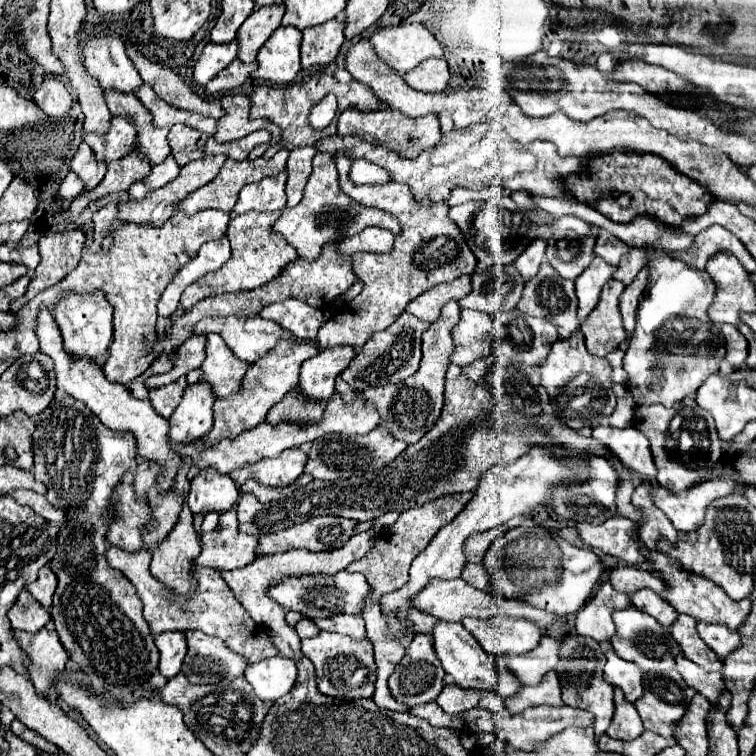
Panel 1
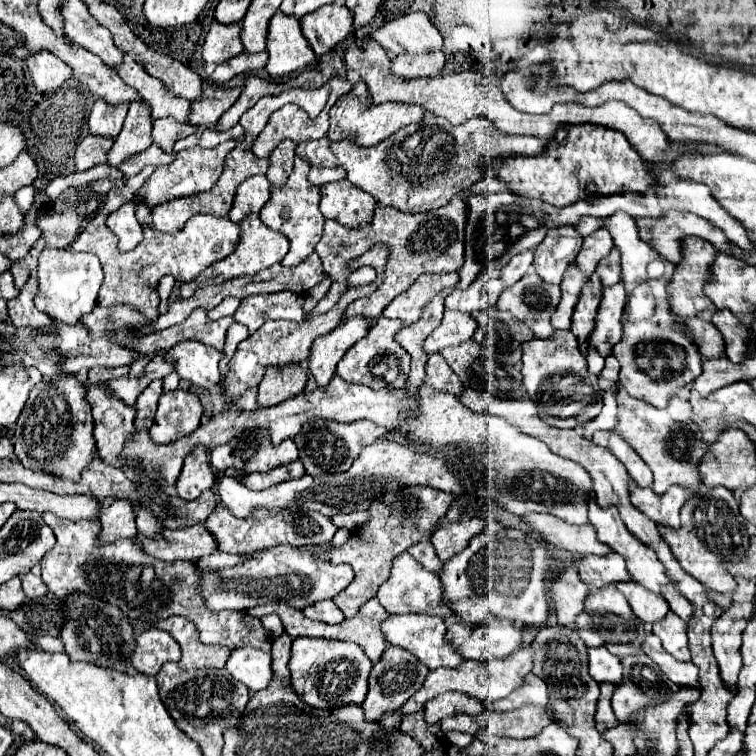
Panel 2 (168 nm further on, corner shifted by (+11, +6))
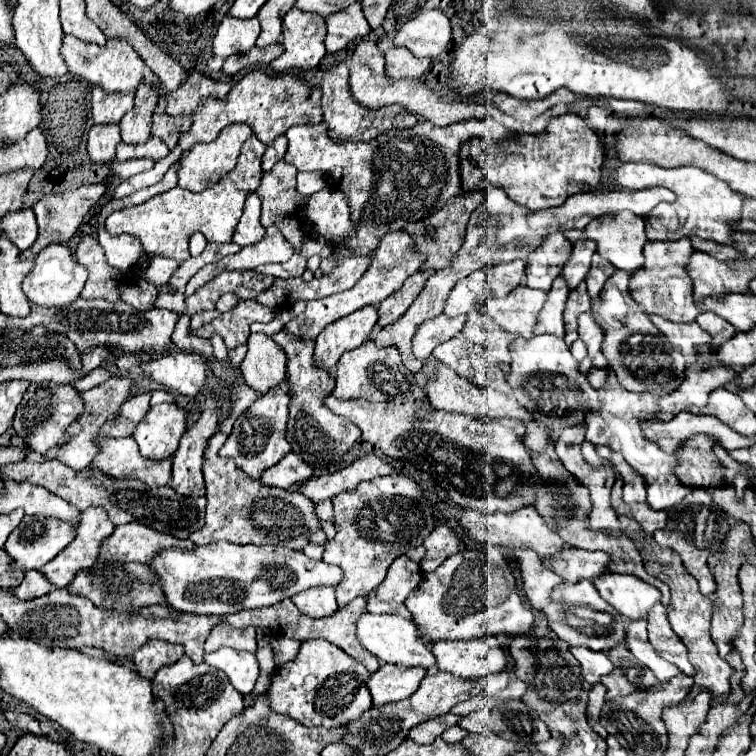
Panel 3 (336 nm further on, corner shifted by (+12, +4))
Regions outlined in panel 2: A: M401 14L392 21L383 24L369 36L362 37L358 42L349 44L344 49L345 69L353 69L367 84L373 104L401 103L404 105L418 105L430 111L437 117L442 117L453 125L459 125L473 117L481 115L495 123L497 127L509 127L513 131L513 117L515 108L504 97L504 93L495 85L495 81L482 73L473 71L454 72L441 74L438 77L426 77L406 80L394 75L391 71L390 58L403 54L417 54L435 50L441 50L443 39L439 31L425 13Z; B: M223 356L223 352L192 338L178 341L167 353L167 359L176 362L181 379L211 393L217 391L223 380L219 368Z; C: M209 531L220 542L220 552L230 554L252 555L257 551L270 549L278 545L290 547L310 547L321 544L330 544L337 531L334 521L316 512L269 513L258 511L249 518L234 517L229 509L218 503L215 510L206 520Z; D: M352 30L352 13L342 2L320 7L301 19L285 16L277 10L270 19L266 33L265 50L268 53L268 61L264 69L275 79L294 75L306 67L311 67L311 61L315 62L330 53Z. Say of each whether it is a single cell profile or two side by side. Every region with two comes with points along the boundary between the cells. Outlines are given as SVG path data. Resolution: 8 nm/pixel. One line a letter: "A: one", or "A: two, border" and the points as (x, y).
A: two, border (367, 36), (373, 38), (384, 49), (389, 58)
B: one
C: one
D: two, border (299, 19), (298, 24), (301, 35), (317, 59)

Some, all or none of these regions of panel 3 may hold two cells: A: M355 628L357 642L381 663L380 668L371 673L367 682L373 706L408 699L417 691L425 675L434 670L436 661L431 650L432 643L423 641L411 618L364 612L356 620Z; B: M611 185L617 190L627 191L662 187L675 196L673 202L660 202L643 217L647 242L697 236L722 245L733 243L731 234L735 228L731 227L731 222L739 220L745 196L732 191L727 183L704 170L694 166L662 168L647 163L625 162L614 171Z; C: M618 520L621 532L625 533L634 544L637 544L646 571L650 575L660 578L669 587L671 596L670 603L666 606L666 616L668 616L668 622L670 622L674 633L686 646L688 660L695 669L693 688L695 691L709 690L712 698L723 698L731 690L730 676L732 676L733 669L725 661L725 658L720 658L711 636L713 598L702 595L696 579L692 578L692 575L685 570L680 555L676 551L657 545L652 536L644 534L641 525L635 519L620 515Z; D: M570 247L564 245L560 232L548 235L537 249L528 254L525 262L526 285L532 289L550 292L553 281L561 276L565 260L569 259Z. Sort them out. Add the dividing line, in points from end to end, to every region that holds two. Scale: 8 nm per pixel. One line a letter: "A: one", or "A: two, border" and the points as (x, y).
A: two, border (381, 664), (391, 663), (400, 667), (423, 666), (429, 671)
B: one
C: one
D: one

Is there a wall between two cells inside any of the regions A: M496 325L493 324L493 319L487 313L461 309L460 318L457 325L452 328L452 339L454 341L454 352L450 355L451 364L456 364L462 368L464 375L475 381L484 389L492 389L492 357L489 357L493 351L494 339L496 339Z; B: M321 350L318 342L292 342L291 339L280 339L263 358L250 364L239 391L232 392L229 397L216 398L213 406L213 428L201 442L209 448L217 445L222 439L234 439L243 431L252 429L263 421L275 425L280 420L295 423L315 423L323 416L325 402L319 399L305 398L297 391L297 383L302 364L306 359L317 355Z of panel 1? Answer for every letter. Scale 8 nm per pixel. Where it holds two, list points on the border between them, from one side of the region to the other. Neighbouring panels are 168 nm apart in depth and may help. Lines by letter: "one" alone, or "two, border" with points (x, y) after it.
A: two, border (488, 356), (481, 356), (460, 367)
B: two, border (296, 388), (290, 390), (267, 411), (264, 416), (265, 420)

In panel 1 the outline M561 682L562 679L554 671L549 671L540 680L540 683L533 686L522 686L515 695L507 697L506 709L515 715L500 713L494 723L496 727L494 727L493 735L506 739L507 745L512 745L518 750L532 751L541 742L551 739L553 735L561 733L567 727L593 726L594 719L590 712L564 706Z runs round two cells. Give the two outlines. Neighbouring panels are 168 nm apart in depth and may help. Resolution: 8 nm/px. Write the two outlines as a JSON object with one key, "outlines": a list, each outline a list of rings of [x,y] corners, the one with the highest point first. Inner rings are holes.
{"outlines":[[[[549,671],[540,680],[540,683],[533,686],[522,686],[515,695],[507,697],[506,709],[517,714],[517,712],[524,712],[529,707],[541,705],[562,707],[564,702],[561,696],[561,682],[562,679],[554,671]]],[[[541,705],[537,707],[529,707],[524,712],[517,712],[515,715],[510,713],[500,713],[496,717],[496,727],[494,727],[494,734],[502,739],[506,739],[507,745],[523,750],[532,751],[541,742],[551,739],[553,735],[561,733],[567,727],[591,727],[593,726],[593,716],[590,712],[583,709],[576,709],[572,707],[562,706],[553,707],[549,705]]]]}

